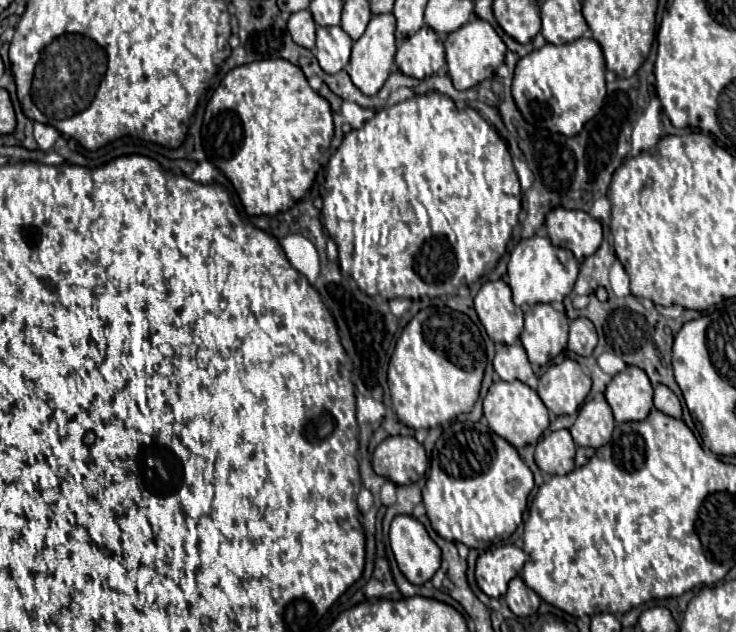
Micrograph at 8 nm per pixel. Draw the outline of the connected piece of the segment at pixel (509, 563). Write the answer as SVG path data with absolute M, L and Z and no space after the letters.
M511 543L491 547L477 557L475 565L477 585L485 595L501 599L507 591L509 581L519 575L525 561L527 553Z

